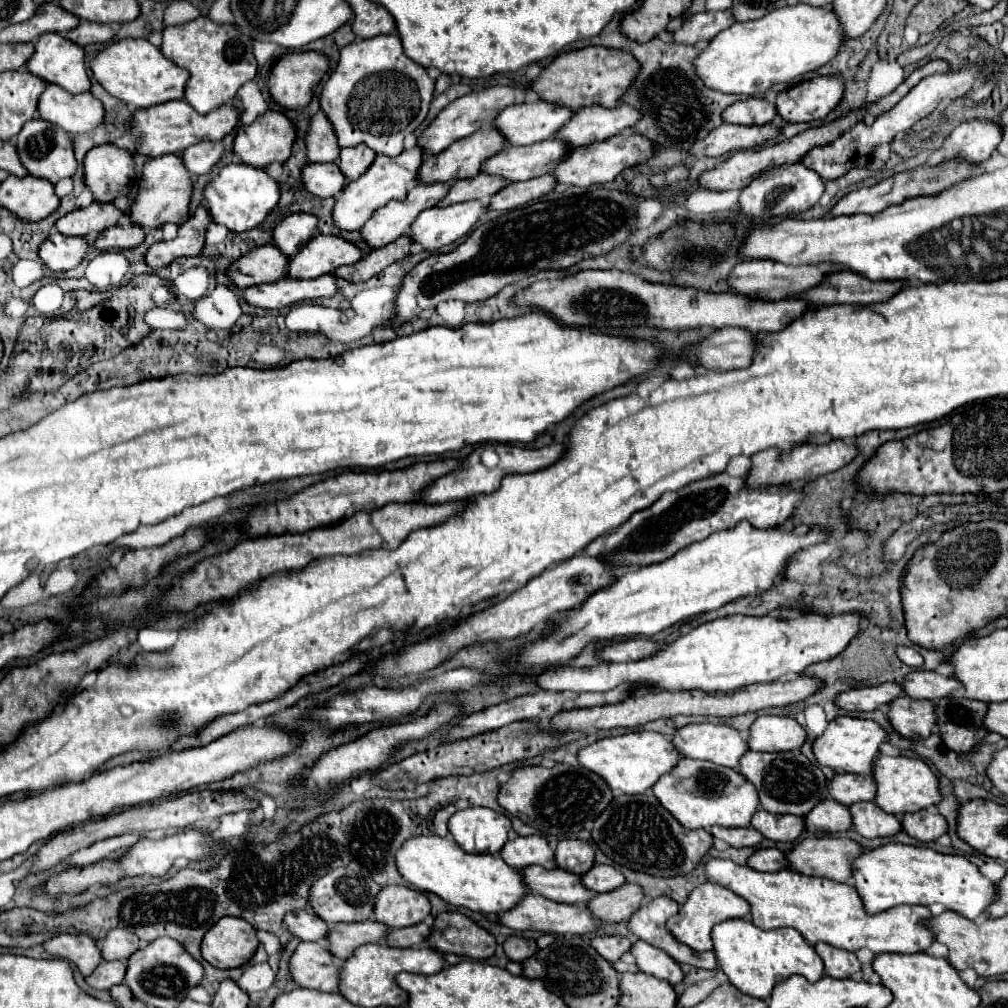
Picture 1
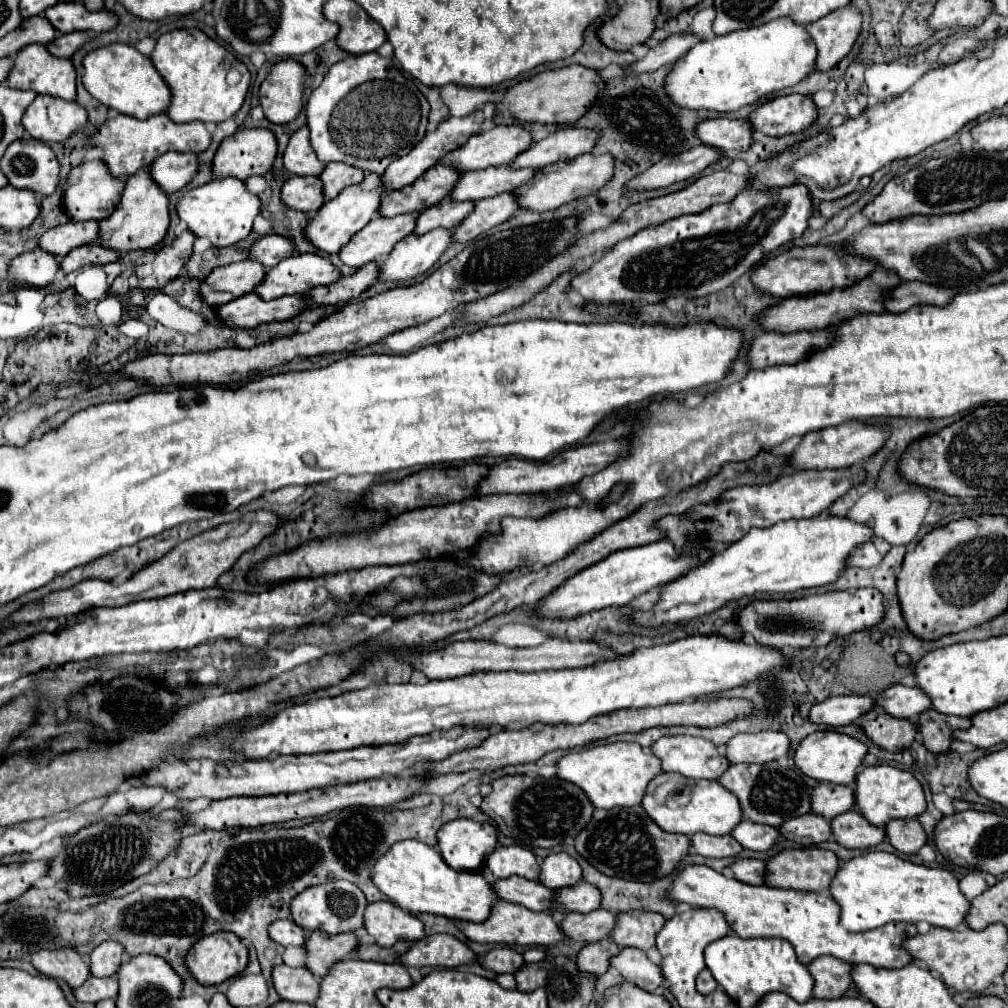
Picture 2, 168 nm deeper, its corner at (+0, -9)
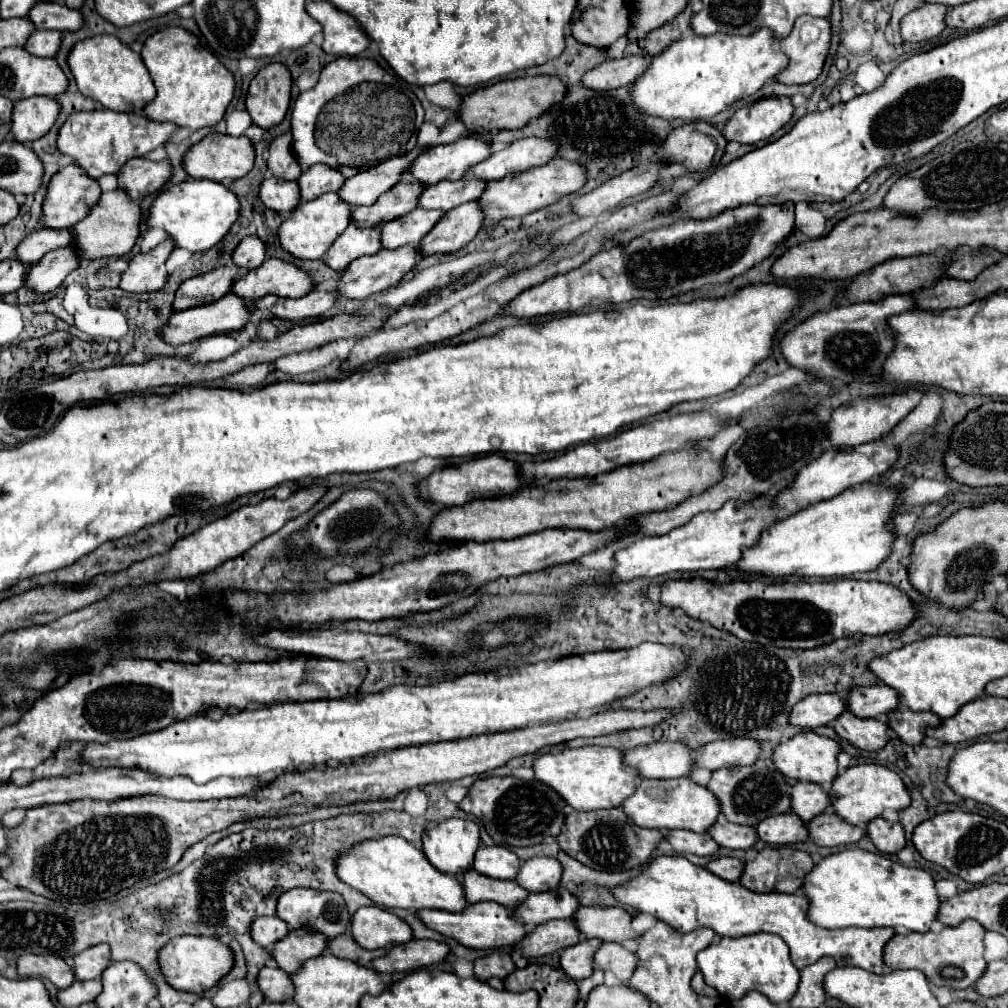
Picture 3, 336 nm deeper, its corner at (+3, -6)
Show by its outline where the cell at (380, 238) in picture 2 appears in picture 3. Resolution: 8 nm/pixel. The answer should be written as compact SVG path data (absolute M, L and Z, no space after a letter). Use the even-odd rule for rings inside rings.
M350 223L328 249L324 263L334 271L344 271L354 259L376 251L380 251L380 229L358 229Z

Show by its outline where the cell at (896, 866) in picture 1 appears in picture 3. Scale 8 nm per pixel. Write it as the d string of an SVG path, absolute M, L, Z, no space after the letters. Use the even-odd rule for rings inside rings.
M844 849L840 853L820 859L814 869L806 875L802 885L804 895L808 897L808 919L824 929L840 927L906 927L908 931L928 931L930 923L936 919L940 897L934 891L934 879L922 869L908 869L896 861L890 861L882 855L862 851L862 849Z

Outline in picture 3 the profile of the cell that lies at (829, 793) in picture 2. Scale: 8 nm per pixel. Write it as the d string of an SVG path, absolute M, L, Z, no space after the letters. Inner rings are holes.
M796 783L790 793L790 811L802 821L808 821L828 811L828 793L814 783Z

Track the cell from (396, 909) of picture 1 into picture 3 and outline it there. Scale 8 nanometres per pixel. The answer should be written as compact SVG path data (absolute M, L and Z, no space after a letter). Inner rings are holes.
M364 907L352 915L352 937L364 949L388 949L408 943L412 931L394 913L380 907Z

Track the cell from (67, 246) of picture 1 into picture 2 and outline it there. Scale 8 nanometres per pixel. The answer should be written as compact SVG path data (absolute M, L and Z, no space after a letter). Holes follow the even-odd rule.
M35 248L33 252L27 252L15 258L15 262L11 262L9 274L11 278L19 278L25 284L45 288L53 282L55 274L61 270L59 260L61 260L59 256L49 254L47 250Z

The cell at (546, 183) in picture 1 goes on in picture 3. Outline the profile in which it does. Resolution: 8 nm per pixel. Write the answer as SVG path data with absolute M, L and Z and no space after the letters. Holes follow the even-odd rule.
M476 201L446 211L444 217L440 217L440 221L434 225L434 229L420 241L420 253L456 253L474 239L474 235L482 227L482 219L484 213L480 211L480 205Z

